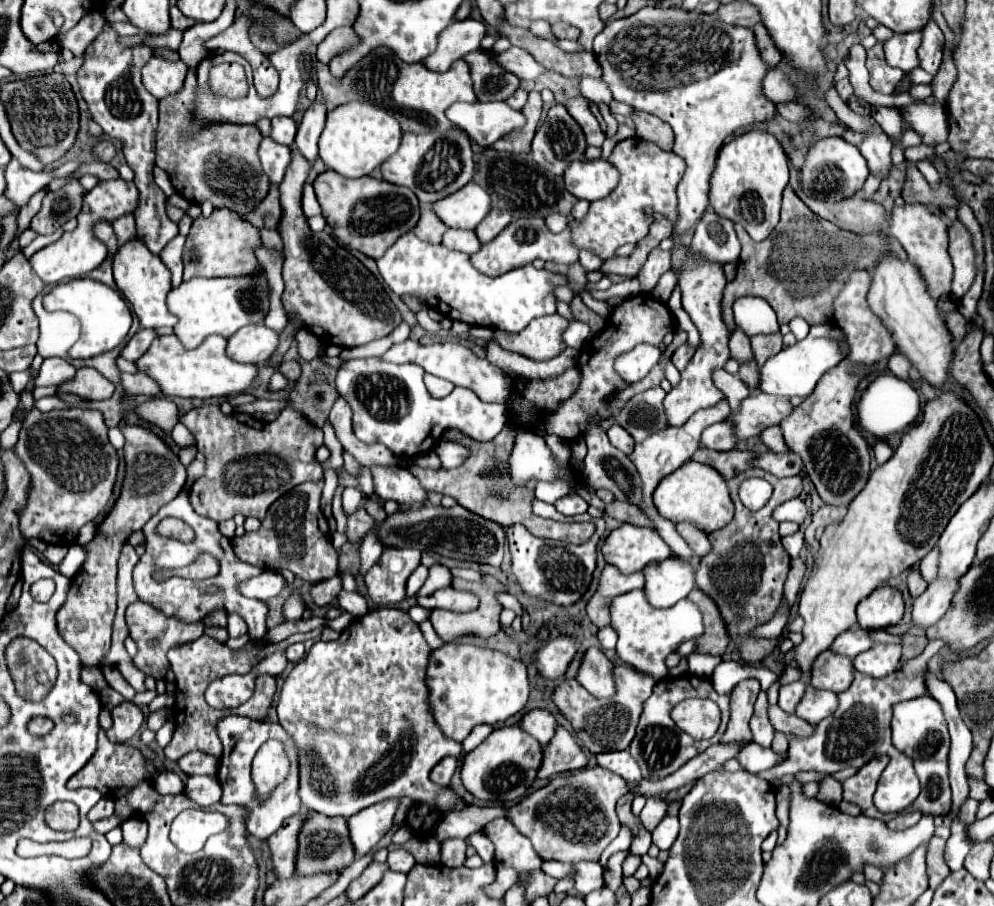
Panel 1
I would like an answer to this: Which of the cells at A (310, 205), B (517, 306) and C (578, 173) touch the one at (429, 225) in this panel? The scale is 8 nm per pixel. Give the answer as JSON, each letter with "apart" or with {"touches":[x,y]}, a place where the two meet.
{"A":"apart","B":{"touches":[423,240]},"C":"apart"}

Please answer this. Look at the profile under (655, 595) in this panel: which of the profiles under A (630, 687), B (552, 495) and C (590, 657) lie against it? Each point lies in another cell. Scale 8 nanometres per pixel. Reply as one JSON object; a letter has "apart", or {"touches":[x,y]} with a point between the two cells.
{"A":"apart","B":"apart","C":"apart"}

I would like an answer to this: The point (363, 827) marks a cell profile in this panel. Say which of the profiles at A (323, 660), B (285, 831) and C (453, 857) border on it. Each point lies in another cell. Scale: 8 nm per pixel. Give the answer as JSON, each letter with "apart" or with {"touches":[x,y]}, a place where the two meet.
{"A":{"touches":[371,805]},"B":"apart","C":"apart"}

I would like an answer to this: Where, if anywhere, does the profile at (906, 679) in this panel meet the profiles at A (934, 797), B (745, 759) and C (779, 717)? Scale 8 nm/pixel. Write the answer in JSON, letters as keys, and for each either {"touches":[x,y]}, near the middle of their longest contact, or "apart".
{"A":{"touches":[892,715]},"B":{"touches":[774,765]},"C":{"touches":[802,734]}}

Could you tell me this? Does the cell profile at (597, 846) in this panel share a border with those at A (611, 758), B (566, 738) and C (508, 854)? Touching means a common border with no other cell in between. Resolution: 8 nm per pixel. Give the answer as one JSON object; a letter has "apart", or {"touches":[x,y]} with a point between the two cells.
{"A":{"touches":[615,773]},"B":{"touches":[567,773]},"C":{"touches":[525,837]}}

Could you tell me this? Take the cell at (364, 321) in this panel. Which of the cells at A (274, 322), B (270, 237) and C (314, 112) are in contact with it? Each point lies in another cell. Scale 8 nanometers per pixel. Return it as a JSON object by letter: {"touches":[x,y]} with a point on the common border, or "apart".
{"A":{"touches":[283,305]},"B":{"touches":[282,241]},"C":{"touches":[302,154]}}

